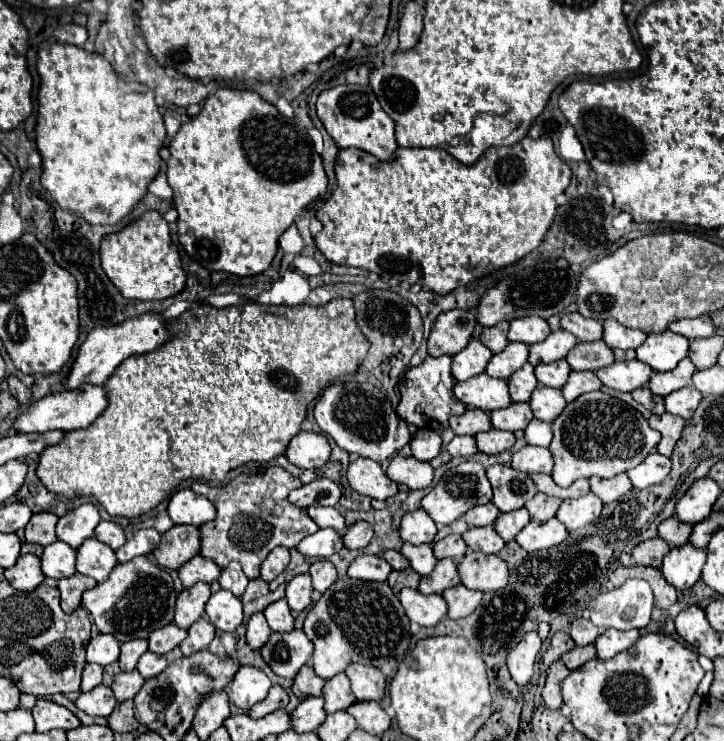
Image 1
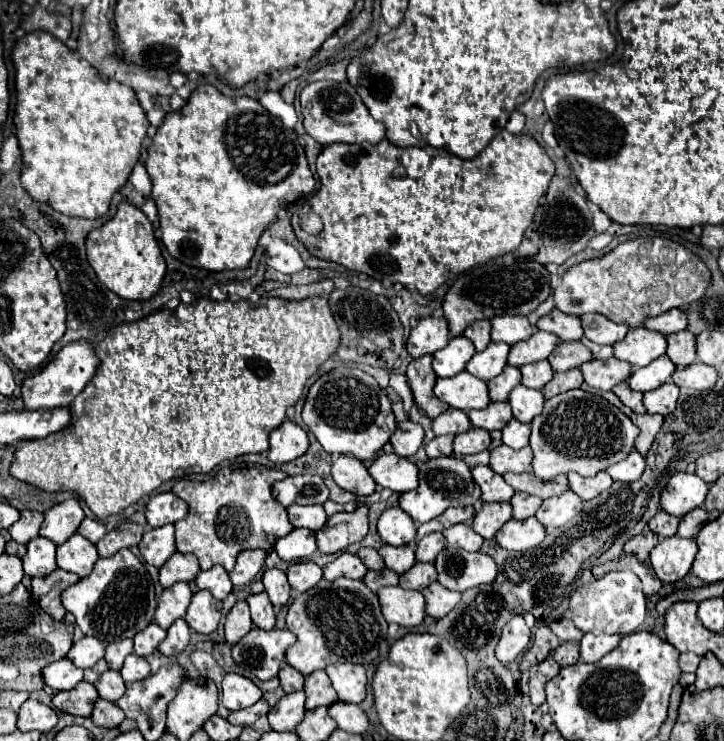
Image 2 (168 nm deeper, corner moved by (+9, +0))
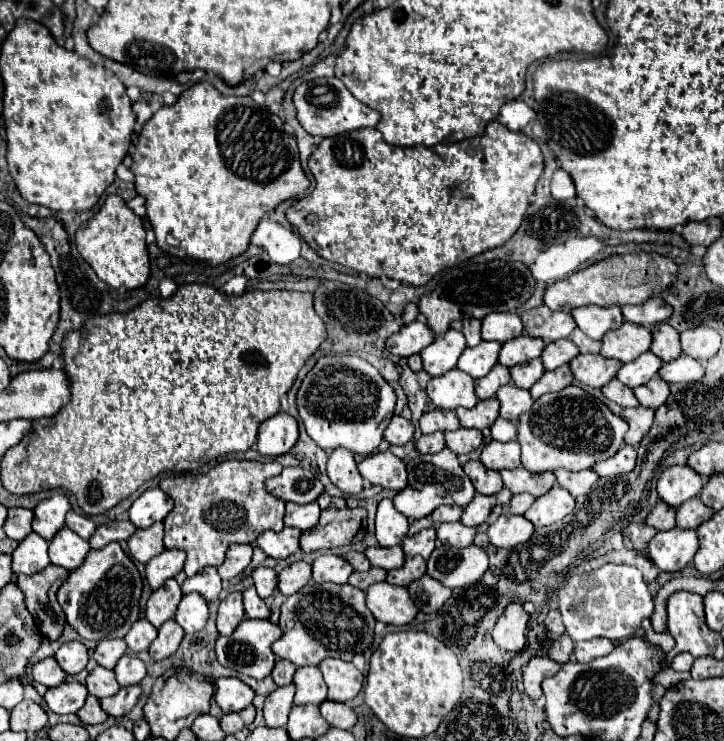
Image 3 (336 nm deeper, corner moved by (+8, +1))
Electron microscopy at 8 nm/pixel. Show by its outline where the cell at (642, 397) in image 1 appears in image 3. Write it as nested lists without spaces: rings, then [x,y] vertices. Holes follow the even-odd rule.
[[[616,379],[616,381],[610,381],[608,385],[604,385],[604,387],[602,387],[602,393],[604,393],[610,401],[618,403],[620,407],[636,407],[636,405],[640,405],[640,403],[636,401],[636,397],[634,397],[634,391],[628,389],[624,383],[620,383],[618,379]]]

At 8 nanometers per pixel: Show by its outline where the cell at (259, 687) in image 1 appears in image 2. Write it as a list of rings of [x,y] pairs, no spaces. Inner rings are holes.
[[[225,674],[223,678],[223,706],[227,710],[243,710],[261,700],[261,690],[245,676]]]

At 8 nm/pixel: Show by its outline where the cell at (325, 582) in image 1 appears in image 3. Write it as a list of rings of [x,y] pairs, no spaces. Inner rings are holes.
[[[296,561],[280,571],[278,589],[282,595],[290,597],[298,593],[310,579],[312,579],[312,565],[306,561]]]

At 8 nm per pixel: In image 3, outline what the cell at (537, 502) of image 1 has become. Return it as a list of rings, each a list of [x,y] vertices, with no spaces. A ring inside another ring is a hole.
[[[520,493],[520,495],[514,495],[512,501],[502,507],[502,511],[506,515],[524,515],[532,503],[534,503],[534,497],[530,493]]]

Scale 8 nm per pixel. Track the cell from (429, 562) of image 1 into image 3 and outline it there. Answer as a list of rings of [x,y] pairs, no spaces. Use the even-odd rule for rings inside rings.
[[[370,547],[364,551],[366,557],[370,559],[370,563],[374,567],[382,567],[386,571],[392,571],[392,569],[400,569],[404,567],[404,561],[406,561],[406,555],[402,551],[402,547]]]

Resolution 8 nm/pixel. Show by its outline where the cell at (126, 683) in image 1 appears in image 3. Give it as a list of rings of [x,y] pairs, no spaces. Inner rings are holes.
[[[96,667],[88,679],[86,679],[86,687],[88,687],[88,693],[98,697],[98,699],[104,699],[104,697],[112,697],[120,691],[120,685],[116,681],[116,675],[114,671],[110,669],[104,669],[104,667]]]

